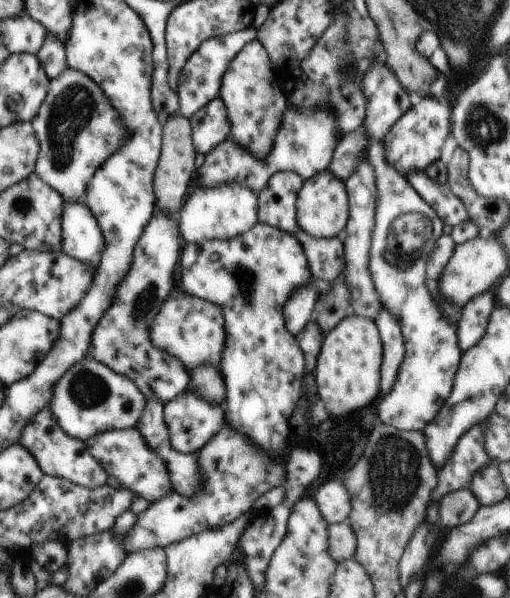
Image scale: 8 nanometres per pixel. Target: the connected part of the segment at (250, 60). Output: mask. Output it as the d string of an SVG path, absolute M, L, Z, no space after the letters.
M256 39L235 56L222 79L219 98L227 108L229 138L245 148L245 152L257 157L265 157L270 152L281 126L281 118L288 108L284 90L275 80L275 70L265 48Z

